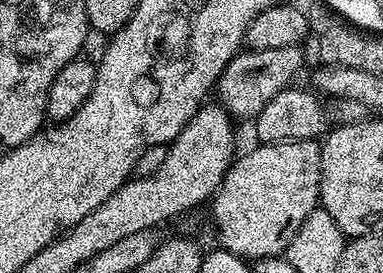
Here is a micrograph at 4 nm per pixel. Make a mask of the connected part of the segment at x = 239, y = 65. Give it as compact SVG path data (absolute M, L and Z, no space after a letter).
M299 46L289 48L269 48L268 50L244 49L235 55L234 60L223 70L217 83L218 105L224 106L232 119L253 120L277 96L277 92L288 89L295 73L303 66L303 54Z

